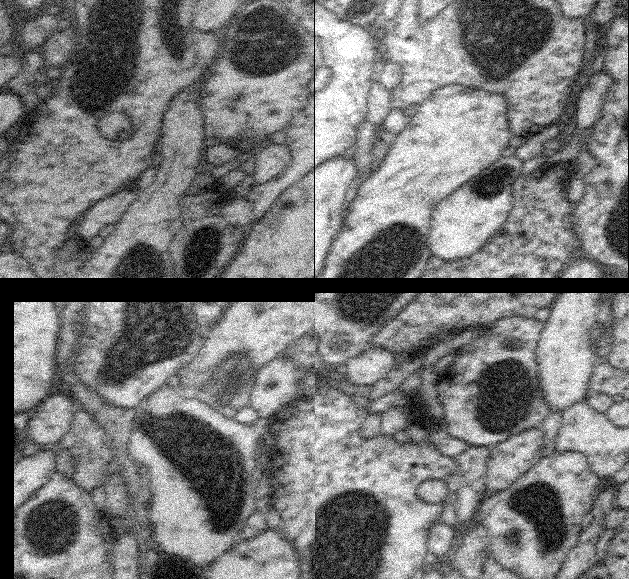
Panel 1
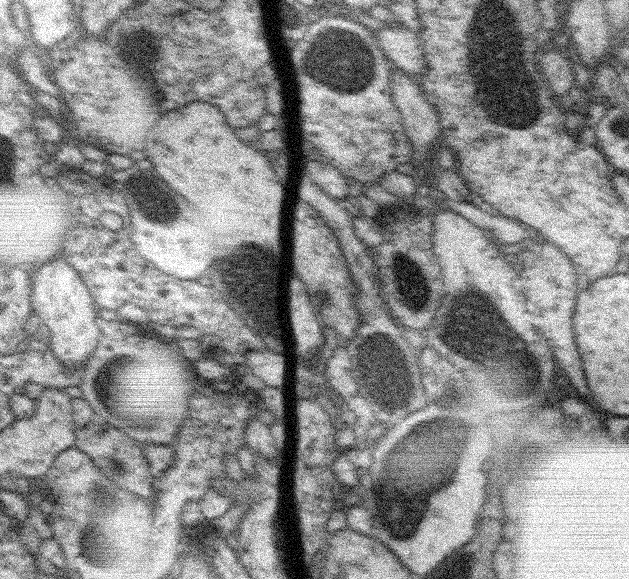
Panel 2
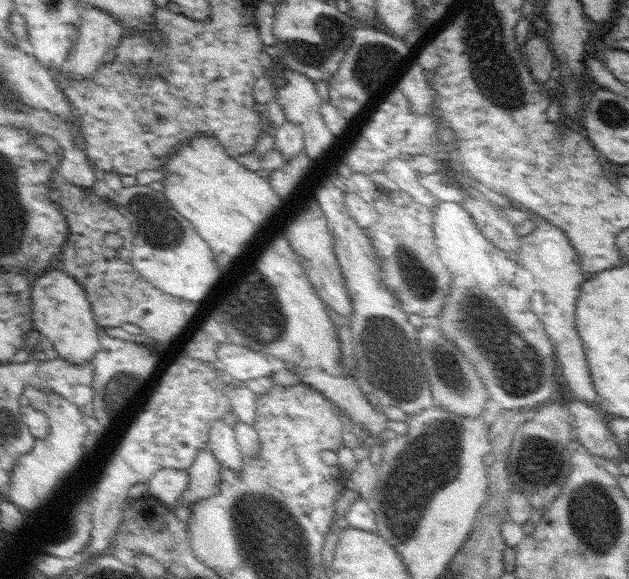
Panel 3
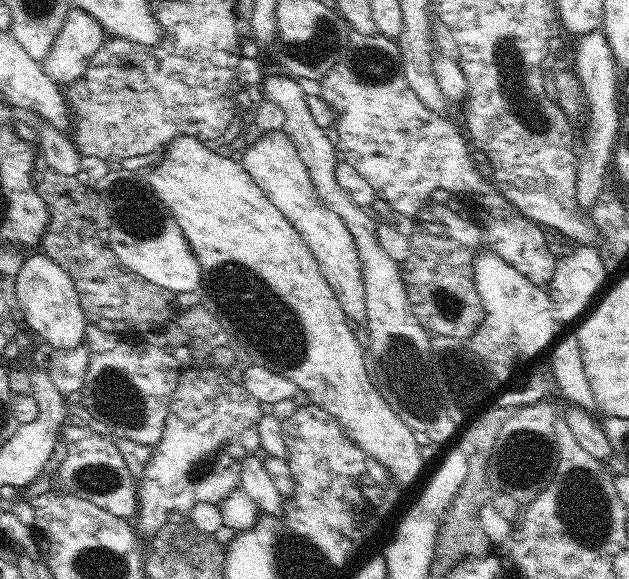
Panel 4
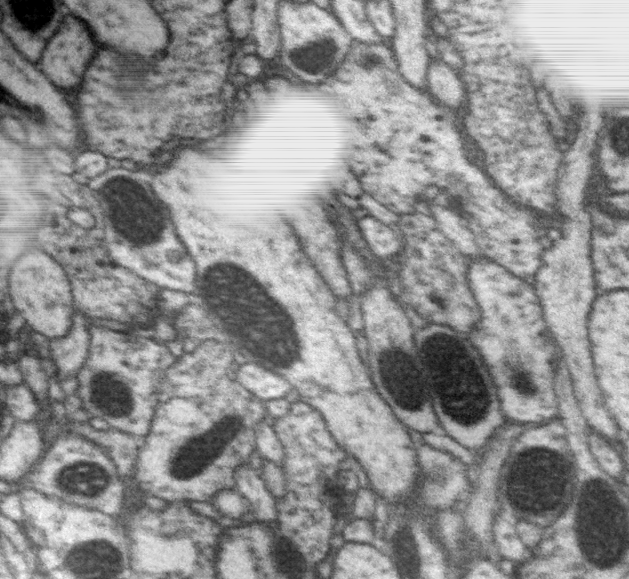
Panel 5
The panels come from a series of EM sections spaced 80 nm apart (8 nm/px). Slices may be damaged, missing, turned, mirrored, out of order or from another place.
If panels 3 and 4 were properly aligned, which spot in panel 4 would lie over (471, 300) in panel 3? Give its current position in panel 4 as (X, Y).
(497, 322)

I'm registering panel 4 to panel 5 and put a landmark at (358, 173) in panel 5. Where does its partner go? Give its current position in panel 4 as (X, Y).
(368, 181)

